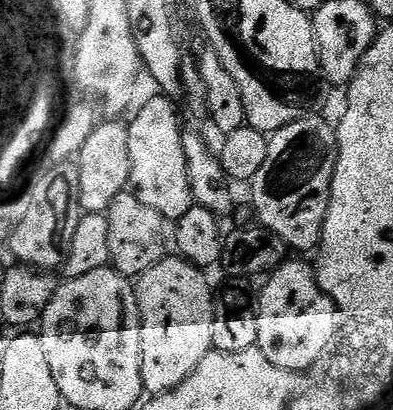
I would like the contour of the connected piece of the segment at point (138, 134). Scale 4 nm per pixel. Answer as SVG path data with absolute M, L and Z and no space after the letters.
M153 94L153 99L148 99L140 107L140 112L128 123L128 136L130 137L130 177L128 178L130 190L145 205L150 205L165 221L175 221L191 209L194 205L190 177L186 165L186 153L182 149L184 131L180 127L180 119L176 116L177 104L173 100L159 94Z

